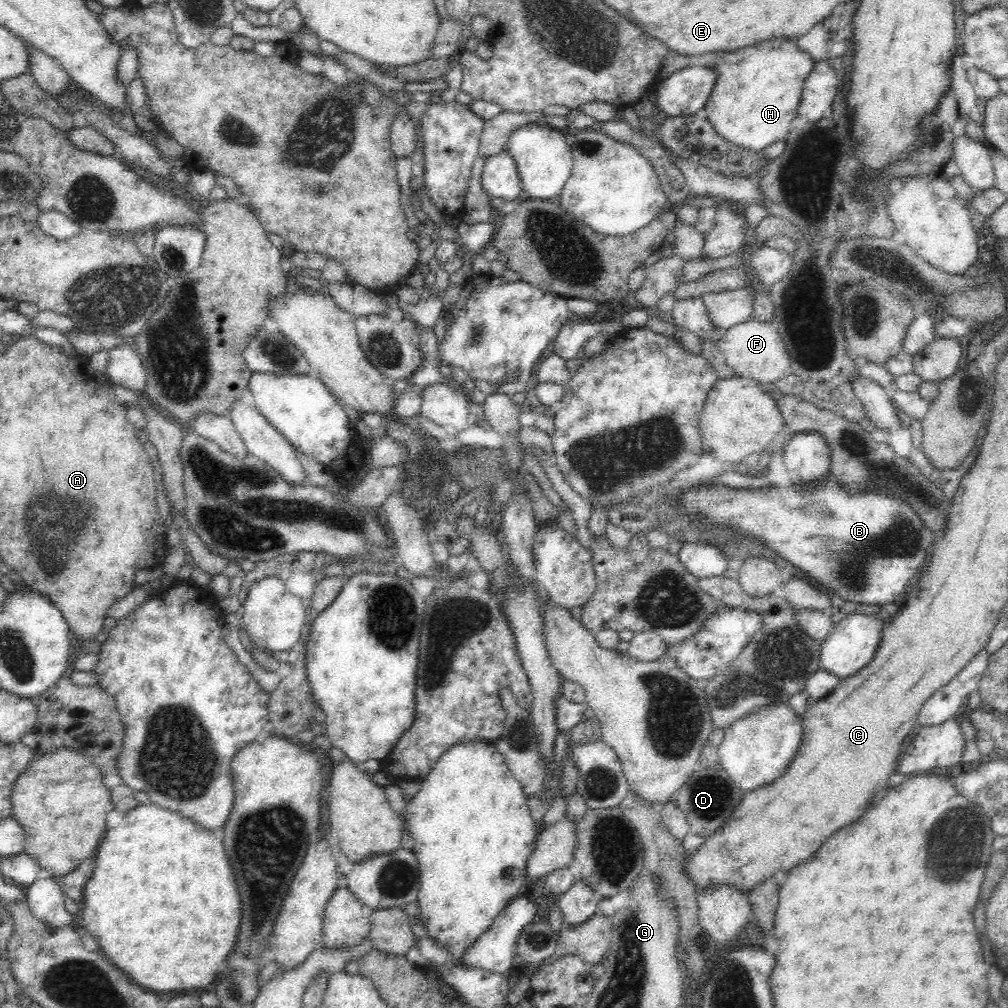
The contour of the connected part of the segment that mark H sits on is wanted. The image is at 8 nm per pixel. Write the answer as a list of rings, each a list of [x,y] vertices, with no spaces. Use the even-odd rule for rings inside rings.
[[[774,38],[744,50],[716,52],[706,60],[706,66],[712,66],[717,72],[717,81],[703,109],[714,130],[724,140],[760,153],[766,146],[787,138],[791,125],[798,120],[804,80],[814,66],[810,54],[786,38]]]

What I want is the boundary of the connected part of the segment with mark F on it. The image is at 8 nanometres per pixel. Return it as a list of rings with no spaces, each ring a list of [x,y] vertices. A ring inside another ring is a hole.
[[[751,318],[747,322],[732,326],[723,332],[718,345],[725,361],[736,375],[750,377],[761,384],[775,383],[791,374],[791,359],[783,338],[772,324]]]

